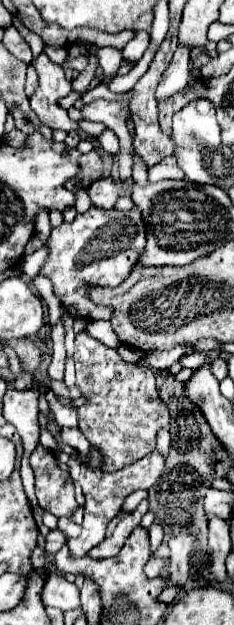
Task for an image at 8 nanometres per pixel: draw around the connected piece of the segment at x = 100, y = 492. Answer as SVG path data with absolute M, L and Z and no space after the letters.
M63 428L63 436L61 438L63 438L65 444L69 444L69 446L79 452L79 460L81 460L79 484L81 484L85 500L87 500L84 505L81 534L77 538L71 538L67 542L67 546L73 552L73 556L85 556L93 546L97 546L103 540L107 524L119 514L125 498L131 492L139 490L139 488L151 488L159 480L159 476L163 474L163 468L165 468L165 458L163 458L163 454L159 450L153 450L151 454L134 462L129 468L125 468L121 472L115 472L115 474L107 474L107 472L93 470L93 468L87 466L87 462L89 462L89 440L83 436L83 432L79 428Z

